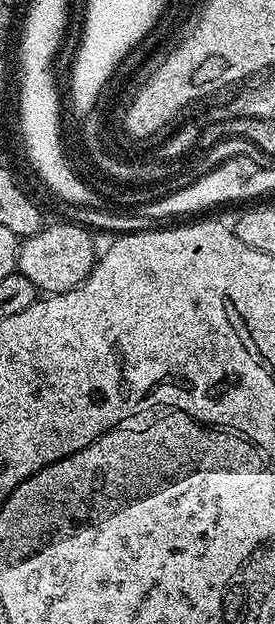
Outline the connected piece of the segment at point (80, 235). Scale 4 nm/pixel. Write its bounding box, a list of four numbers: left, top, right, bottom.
[16,221,98,294]

